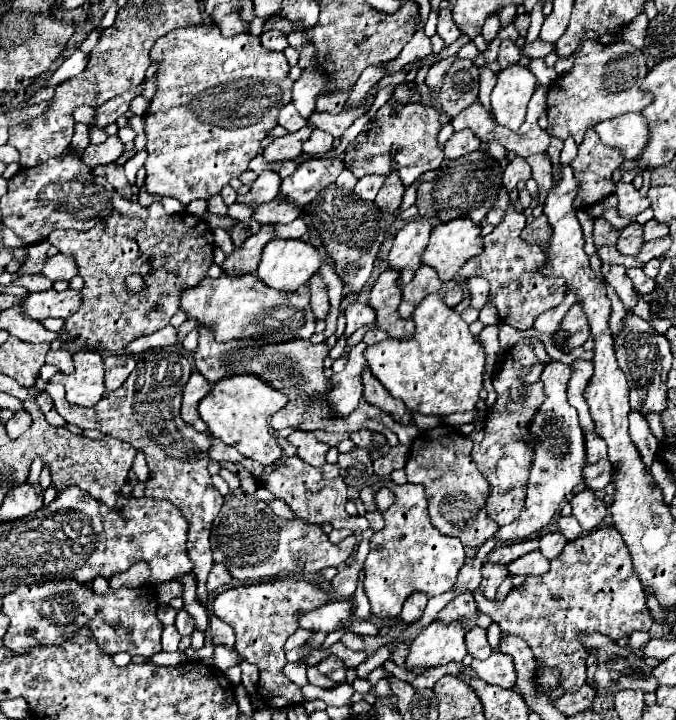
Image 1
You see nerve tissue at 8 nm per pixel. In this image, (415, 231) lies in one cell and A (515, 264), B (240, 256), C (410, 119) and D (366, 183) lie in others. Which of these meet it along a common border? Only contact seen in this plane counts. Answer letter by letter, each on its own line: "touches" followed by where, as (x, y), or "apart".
A: apart
B: apart
C: apart
D: apart

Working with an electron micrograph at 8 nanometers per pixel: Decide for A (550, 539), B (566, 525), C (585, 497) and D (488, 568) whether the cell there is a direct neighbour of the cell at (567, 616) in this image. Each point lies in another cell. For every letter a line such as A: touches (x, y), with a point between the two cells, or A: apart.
A: touches (560, 552)
B: touches (576, 538)
C: touches (592, 528)
D: touches (484, 596)

